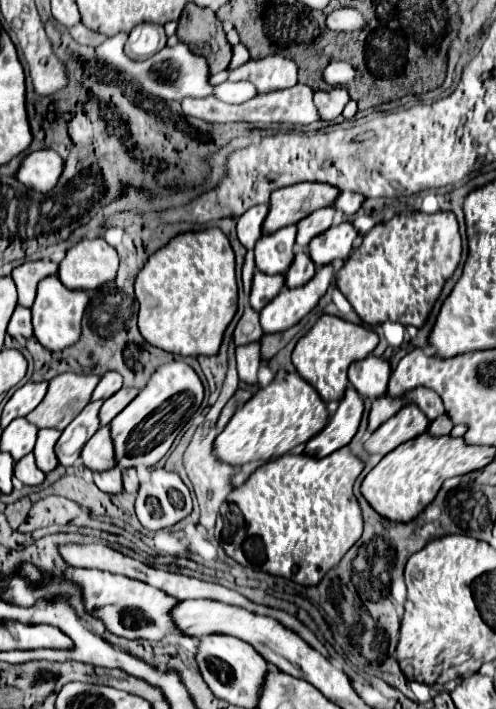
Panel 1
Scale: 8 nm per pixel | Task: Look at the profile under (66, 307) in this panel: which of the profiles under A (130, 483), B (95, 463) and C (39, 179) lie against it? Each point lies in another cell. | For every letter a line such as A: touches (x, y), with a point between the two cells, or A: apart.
A: apart
B: apart
C: apart

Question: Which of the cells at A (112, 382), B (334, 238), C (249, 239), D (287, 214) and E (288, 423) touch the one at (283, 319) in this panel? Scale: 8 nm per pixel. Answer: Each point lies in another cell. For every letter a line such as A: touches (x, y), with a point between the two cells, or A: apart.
A: apart
B: touches (323, 265)
C: apart
D: apart
E: apart

